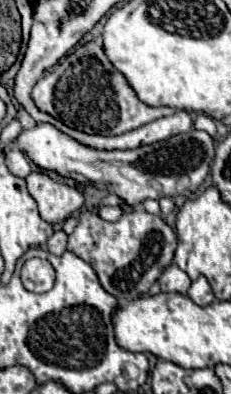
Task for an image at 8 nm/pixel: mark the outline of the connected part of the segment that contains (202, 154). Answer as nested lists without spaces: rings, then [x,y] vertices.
[[[35,125],[33,129],[21,131],[17,145],[31,161],[35,161],[37,167],[71,177],[79,183],[91,183],[97,189],[119,195],[129,205],[139,205],[143,199],[193,193],[207,177],[215,157],[213,139],[205,131],[197,129],[129,151],[97,151],[77,143],[51,125]]]

